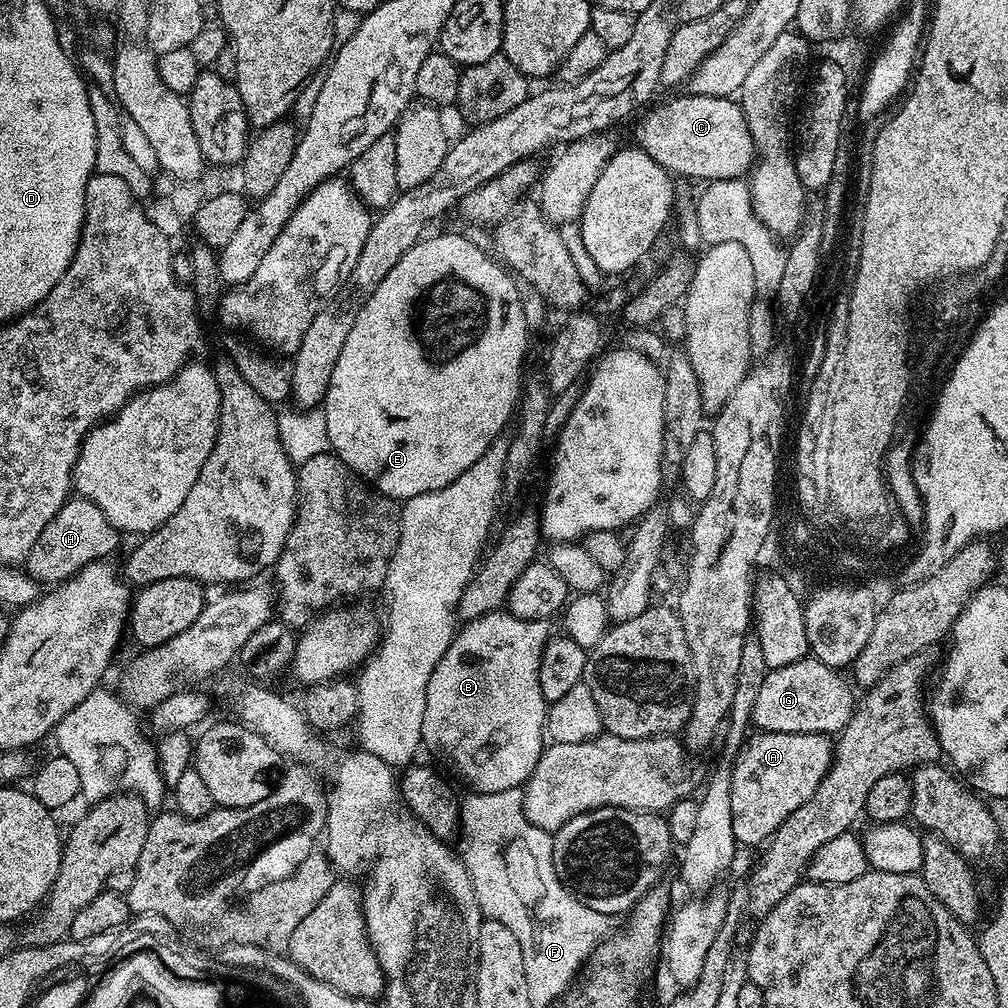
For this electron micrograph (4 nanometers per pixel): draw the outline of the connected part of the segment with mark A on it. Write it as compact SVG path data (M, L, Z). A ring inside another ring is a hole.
M755 731L751 733L731 765L732 793L730 794L730 810L733 812L733 838L737 845L754 846L765 843L780 828L782 822L798 810L816 793L822 778L828 775L831 768L831 751L824 750L823 737L809 735L807 740L800 733L778 733L776 731Z

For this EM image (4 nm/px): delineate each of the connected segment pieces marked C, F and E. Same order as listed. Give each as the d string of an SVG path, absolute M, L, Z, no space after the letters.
M682 94L668 105L662 104L653 112L646 113L636 128L636 140L635 143L643 151L649 152L662 167L668 169L669 173L677 177L689 176L692 180L700 180L699 182L735 180L743 177L757 159L756 146L752 141L743 110L735 99L729 97Z
M520 788L488 795L472 794L472 797L462 804L462 832L463 828L468 835L469 846L476 852L484 852L480 856L484 865L475 870L474 880L478 885L479 895L481 892L488 903L487 915L491 919L500 920L502 925L512 930L514 937L518 938L530 992L544 992L544 1000L548 1006L555 1005L556 1001L569 991L571 984L568 983L575 976L577 979L582 965L592 955L593 949L613 931L613 917L598 910L590 910L590 906L583 904L561 880L552 857L553 833L529 822L524 813L524 793Z
M432 236L429 240L421 239L413 248L406 250L398 266L394 266L394 270L390 270L390 274L382 278L368 301L361 306L354 322L354 330L350 330L350 338L346 338L342 354L338 354L334 374L330 374L330 386L322 401L322 411L326 418L331 451L383 496L403 502L418 494L442 490L450 482L454 482L458 474L470 470L470 466L474 466L474 462L478 462L478 458L486 454L493 440L503 433L500 431L510 412L515 411L520 396L520 371L524 368L524 355L528 352L530 316L524 312L517 285L509 269L503 263L495 264L474 241L467 240L464 236Z

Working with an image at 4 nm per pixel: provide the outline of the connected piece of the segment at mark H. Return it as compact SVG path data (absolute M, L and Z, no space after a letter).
M69 498L38 534L38 540L34 542L26 561L26 571L37 585L63 584L85 564L111 557L111 552L116 548L116 536L118 530L93 500Z

